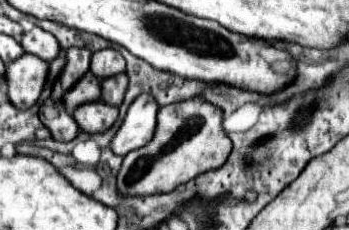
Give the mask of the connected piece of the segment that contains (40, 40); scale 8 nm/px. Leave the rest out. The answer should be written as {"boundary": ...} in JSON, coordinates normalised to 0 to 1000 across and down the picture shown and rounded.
{"boundary":[[[103,117],[86,143],[69,143],[57,196],[69,204],[74,230],[92,230],[92,239],[126,257],[126,265],[149,265],[172,230],[172,187],[160,178],[160,161],[120,135],[115,117]]]}

